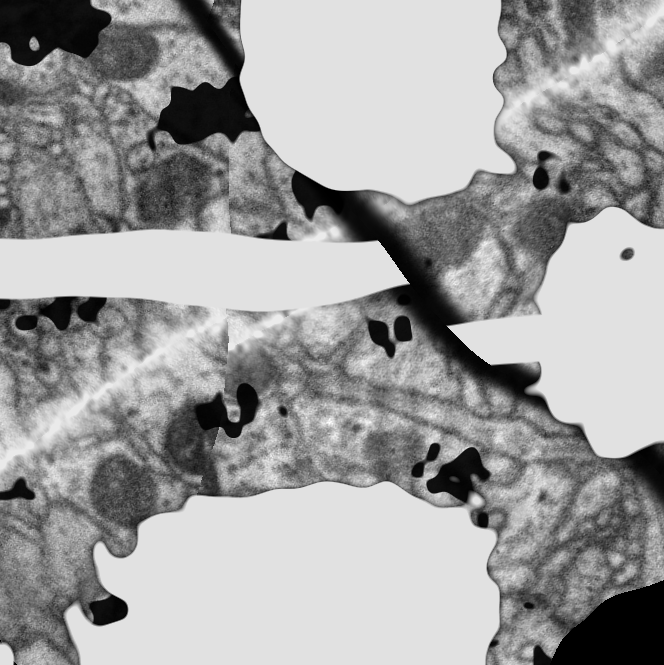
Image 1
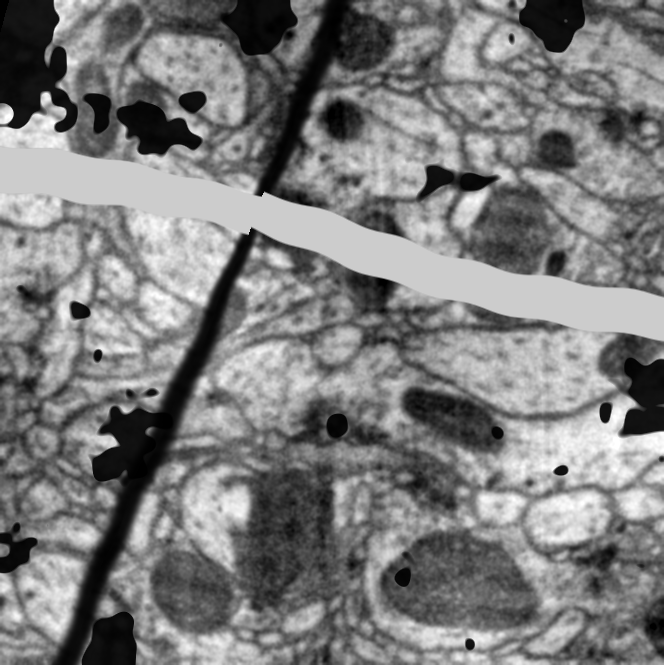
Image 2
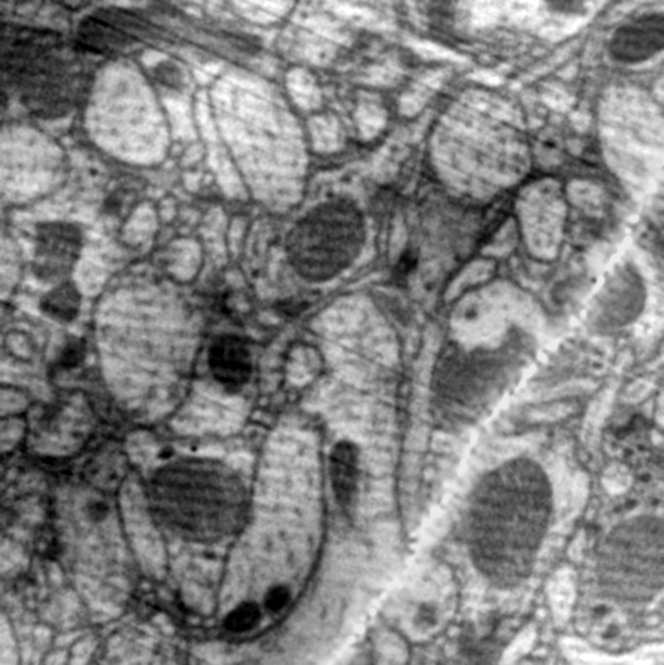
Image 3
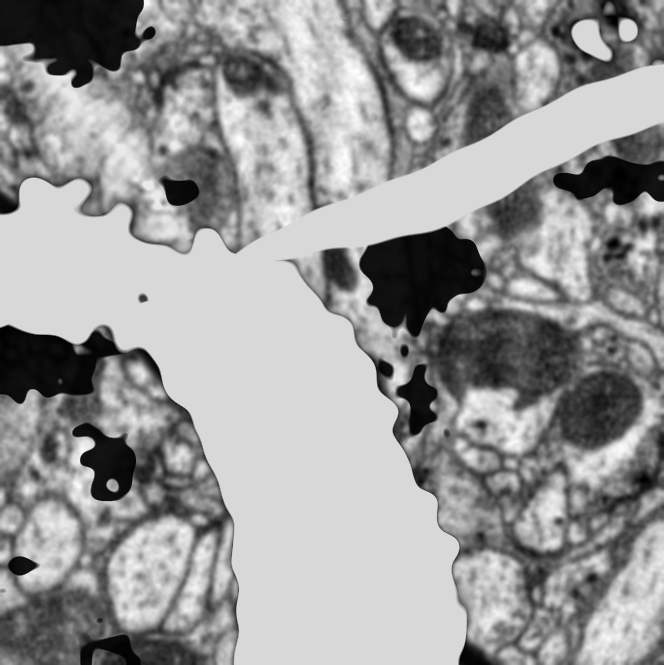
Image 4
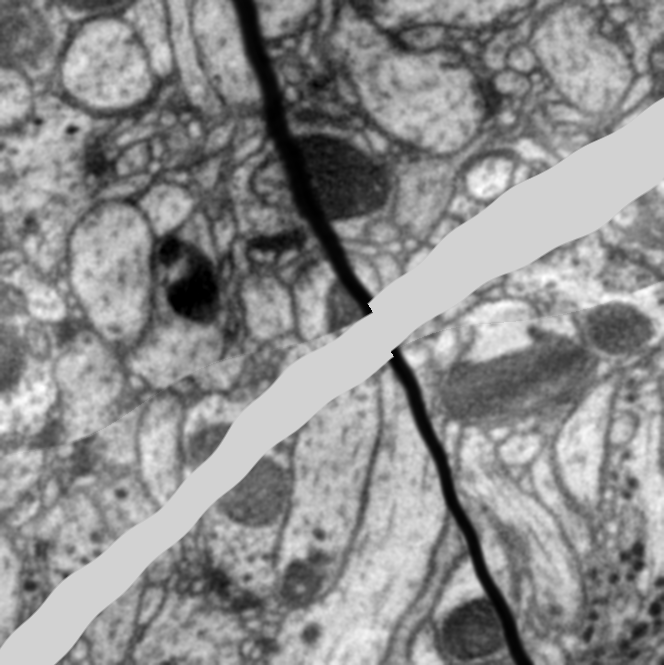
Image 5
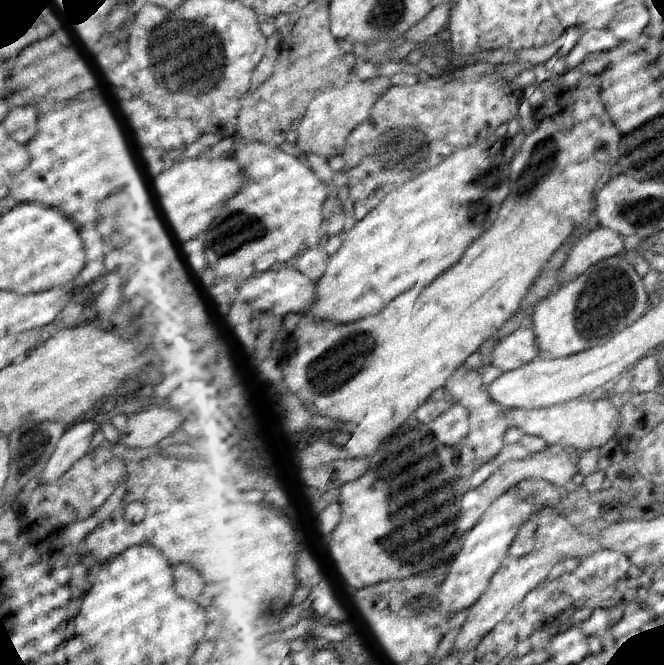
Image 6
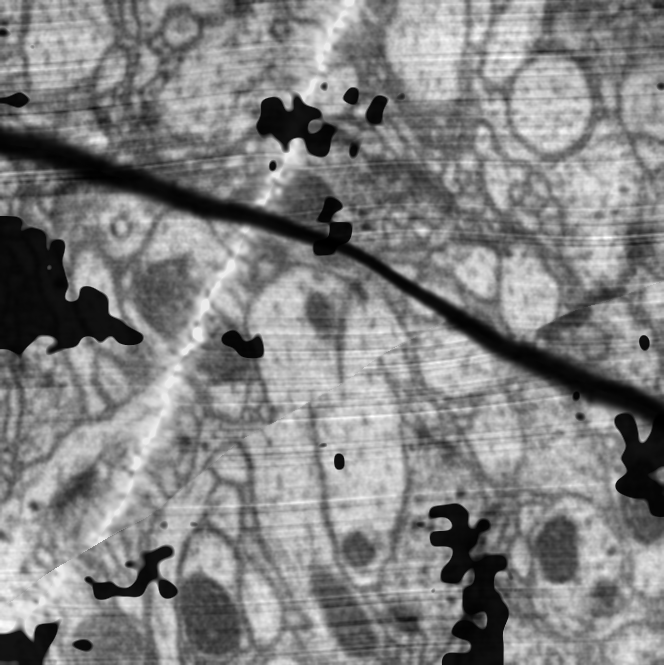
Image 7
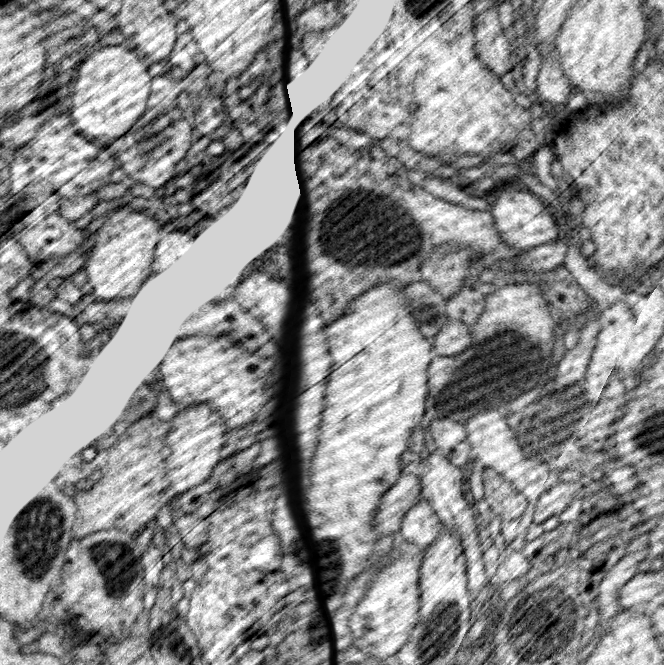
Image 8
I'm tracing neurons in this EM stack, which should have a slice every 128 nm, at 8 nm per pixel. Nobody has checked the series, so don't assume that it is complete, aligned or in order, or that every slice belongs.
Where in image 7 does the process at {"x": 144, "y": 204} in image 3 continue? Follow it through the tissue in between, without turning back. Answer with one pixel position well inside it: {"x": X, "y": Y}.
{"x": 497, "y": 175}

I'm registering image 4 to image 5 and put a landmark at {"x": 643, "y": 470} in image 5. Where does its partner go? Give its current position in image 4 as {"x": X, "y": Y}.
{"x": 631, "y": 259}

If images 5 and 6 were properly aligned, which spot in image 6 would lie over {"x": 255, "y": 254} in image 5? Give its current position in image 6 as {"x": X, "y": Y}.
{"x": 256, "y": 315}

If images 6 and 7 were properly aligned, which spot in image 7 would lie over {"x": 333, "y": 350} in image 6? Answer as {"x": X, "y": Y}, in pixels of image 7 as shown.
{"x": 336, "y": 324}

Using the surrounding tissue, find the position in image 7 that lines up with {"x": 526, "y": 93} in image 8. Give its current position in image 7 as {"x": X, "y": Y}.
{"x": 138, "y": 70}

